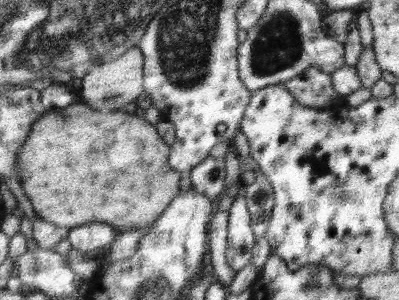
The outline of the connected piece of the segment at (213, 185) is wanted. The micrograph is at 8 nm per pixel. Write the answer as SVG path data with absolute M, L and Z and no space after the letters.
M208 156L190 170L191 187L210 200L220 198L225 191L225 175L224 159Z

